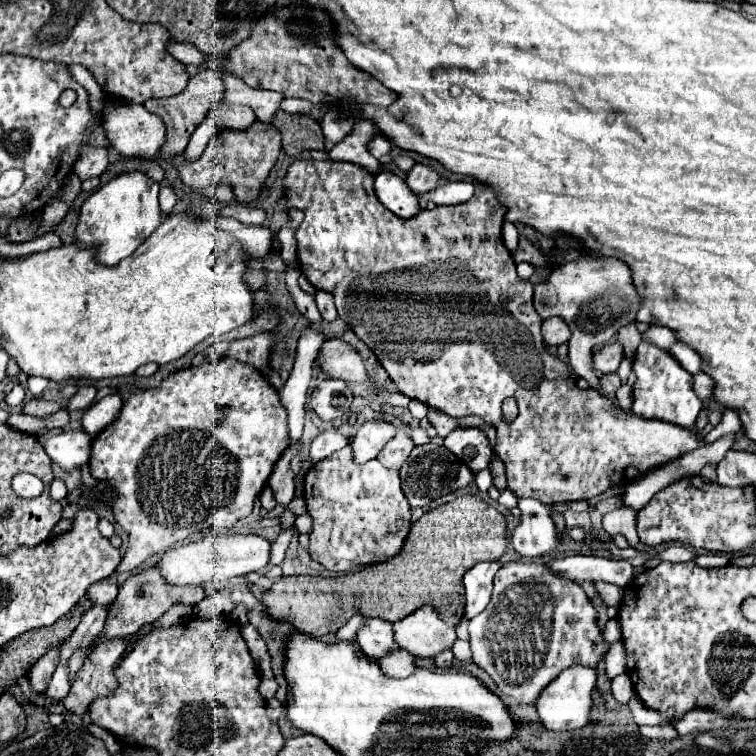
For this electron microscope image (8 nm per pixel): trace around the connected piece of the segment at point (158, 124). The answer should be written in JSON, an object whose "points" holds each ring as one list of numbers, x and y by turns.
{"points":[[107,104,103,110,103,130,107,134,109,148,123,158,157,158,165,142,163,120,145,110,143,104]]}

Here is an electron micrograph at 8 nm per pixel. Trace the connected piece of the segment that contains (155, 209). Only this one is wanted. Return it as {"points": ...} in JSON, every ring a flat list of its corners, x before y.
{"points":[[127,172,103,188,93,192,85,204,81,206,79,226,77,226,77,244,79,246,95,246,97,258,105,266,115,266,119,260,127,258,137,250,145,238,161,224,163,214,159,210,159,184,147,178,143,172]]}

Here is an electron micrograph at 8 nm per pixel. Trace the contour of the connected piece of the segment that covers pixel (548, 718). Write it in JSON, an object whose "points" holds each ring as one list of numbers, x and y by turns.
{"points":[[569,666,567,670,563,670,555,682,551,682,543,694,539,696,539,700,535,702,539,720,545,728,549,730,577,730,583,728,591,722,591,692,597,686,597,670,589,668,589,666]]}

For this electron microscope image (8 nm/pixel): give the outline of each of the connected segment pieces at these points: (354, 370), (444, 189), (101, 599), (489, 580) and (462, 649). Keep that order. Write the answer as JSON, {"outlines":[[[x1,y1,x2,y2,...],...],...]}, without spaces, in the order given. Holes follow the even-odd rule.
{"outlines":[[[339,336,329,338,321,346,317,362,321,370,327,372,329,378,339,378,347,382,363,382,363,384,371,382,371,378,363,370,361,356,355,350,351,350]],[[449,180,437,190,419,194,419,200,431,200,437,204,459,204,473,196,473,184,469,180],[437,194,437,196,435,196]],[[111,578,107,580,101,580,101,582,95,582,89,590,87,590,87,598,93,602,93,604,109,604,113,602,113,598,117,596,117,582]],[[481,562,467,570,465,582,465,620,475,618,479,612,485,610,493,590,493,576,501,568,501,562]],[[458,639,458,641,452,647,452,652,455,659,460,662,468,662,472,659,472,652,468,641]]]}

